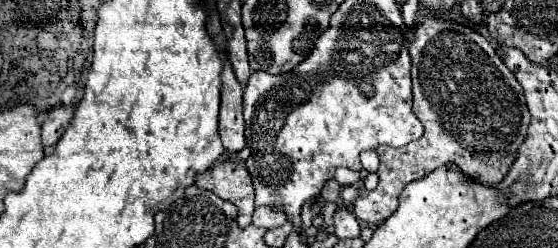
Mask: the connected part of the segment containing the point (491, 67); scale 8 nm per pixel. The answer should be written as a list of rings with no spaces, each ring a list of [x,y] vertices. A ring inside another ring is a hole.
[[[425,17],[423,23],[415,29],[415,41],[409,47],[409,55],[413,63],[411,65],[413,113],[423,123],[425,133],[421,139],[411,141],[409,145],[399,147],[399,149],[389,147],[389,145],[377,147],[377,155],[381,159],[381,165],[377,169],[379,183],[365,199],[355,199],[353,203],[353,211],[357,219],[371,223],[371,225],[383,223],[387,217],[391,217],[391,213],[397,211],[399,193],[403,191],[407,183],[429,175],[433,169],[441,165],[449,165],[449,167],[453,165],[459,171],[463,171],[463,175],[467,175],[473,181],[479,181],[481,185],[501,183],[515,161],[515,153],[519,151],[519,145],[527,137],[527,127],[531,121],[521,85],[517,83],[515,75],[503,65],[495,47],[481,33],[469,27],[457,25],[457,23],[449,23],[449,21],[435,19],[435,17]],[[451,113],[453,113],[453,119],[457,113],[457,135],[461,137],[455,137],[455,121],[451,121]]]

